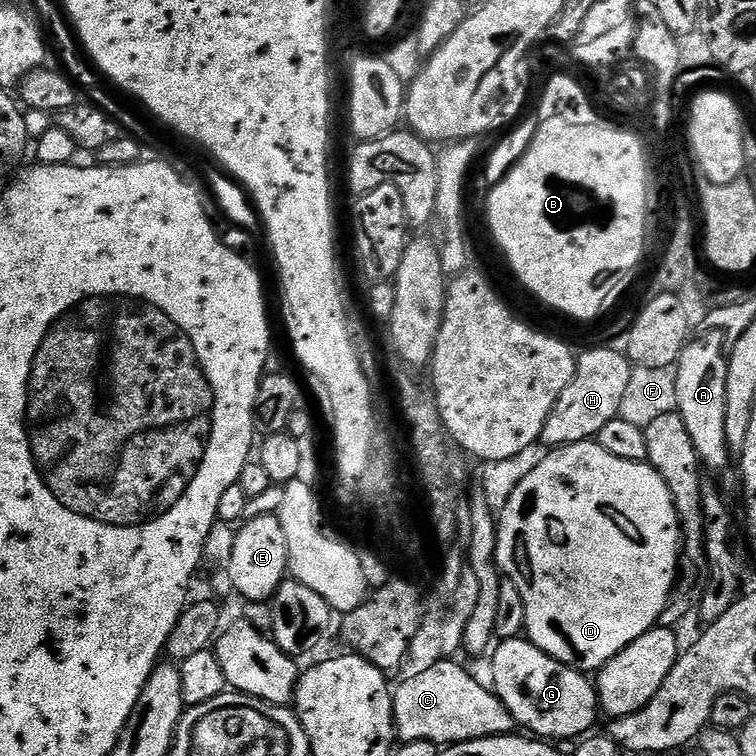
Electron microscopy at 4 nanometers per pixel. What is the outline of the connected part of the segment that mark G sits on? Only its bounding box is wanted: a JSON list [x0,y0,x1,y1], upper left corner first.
[491,638,598,742]

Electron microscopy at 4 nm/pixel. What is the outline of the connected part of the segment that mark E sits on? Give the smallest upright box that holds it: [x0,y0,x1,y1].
[226,515,288,601]

